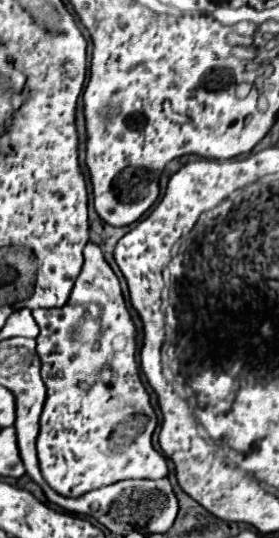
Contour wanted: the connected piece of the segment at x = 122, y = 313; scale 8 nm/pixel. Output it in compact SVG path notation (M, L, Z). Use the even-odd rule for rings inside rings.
M88 243L84 247L84 265L66 307L34 309L32 317L40 327L36 351L42 361L42 379L46 385L46 401L36 439L38 465L46 483L64 497L78 497L120 479L166 477L166 459L152 447L152 433L158 425L158 415L150 405L148 391L140 381L134 359L136 327L126 309L118 277L106 263L98 245ZM98 319L114 319L114 323L98 323Z

